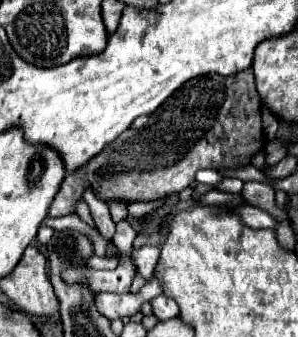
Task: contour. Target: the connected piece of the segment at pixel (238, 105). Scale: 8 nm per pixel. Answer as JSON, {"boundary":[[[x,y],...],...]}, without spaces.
{"boundary":[[[244,70],[232,76],[206,74],[188,80],[182,88],[178,88],[156,112],[154,112],[154,136],[152,128],[146,126],[140,132],[128,128],[122,136],[118,136],[112,144],[108,144],[96,158],[92,158],[80,172],[68,174],[54,196],[48,216],[58,218],[70,214],[70,208],[82,200],[84,188],[92,188],[104,202],[124,200],[154,200],[166,194],[174,194],[184,190],[192,180],[196,170],[202,168],[240,168],[250,164],[252,154],[264,148],[264,132],[262,132],[262,114],[260,114],[260,96],[254,84],[252,70]]]}

